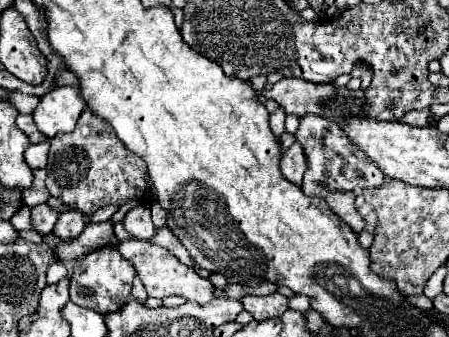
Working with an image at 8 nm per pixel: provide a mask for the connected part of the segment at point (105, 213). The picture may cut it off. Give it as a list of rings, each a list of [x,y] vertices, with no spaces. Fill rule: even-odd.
[[[104,206],[104,208],[96,210],[94,216],[92,216],[92,214],[86,216],[86,222],[106,222],[116,210],[118,210],[118,206]]]

